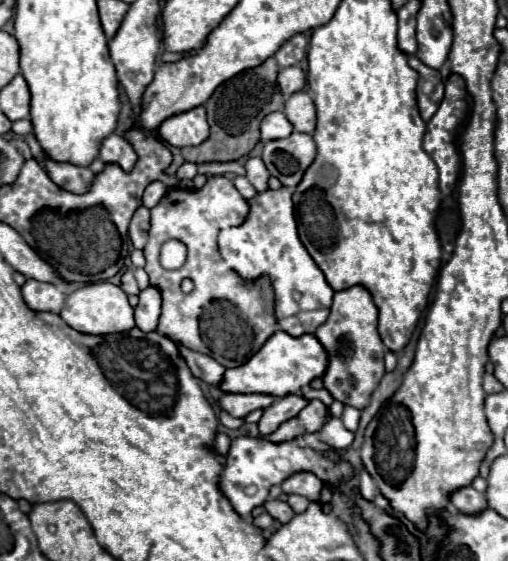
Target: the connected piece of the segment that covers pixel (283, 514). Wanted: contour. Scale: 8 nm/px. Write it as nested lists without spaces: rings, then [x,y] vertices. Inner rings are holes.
[[[266,500],[266,502],[264,502],[264,508],[266,508],[266,512],[268,512],[272,518],[276,518],[280,524],[290,522],[290,518],[294,516],[292,508],[290,508],[286,502],[282,502],[282,500]]]

